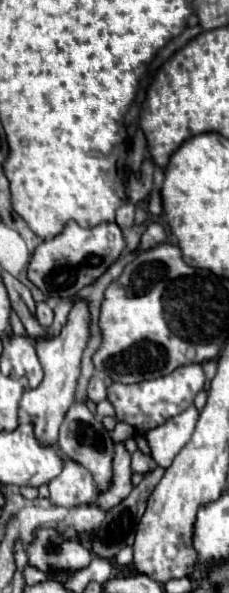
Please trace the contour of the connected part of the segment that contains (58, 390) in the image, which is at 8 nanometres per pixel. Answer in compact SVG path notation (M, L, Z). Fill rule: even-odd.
M76 302L70 316L68 316L68 324L60 332L60 336L54 336L50 340L44 340L44 338L34 340L34 350L36 350L38 360L40 360L42 370L44 370L44 380L40 382L38 388L28 390L22 396L20 406L30 414L34 434L36 434L36 438L38 438L38 442L42 446L54 446L56 444L58 428L60 428L60 424L64 420L66 410L74 402L76 380L78 380L78 374L80 374L80 358L82 358L82 352L86 348L88 336L90 336L90 332L88 332L88 308L86 308L86 302Z

